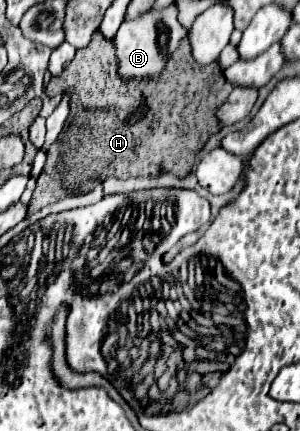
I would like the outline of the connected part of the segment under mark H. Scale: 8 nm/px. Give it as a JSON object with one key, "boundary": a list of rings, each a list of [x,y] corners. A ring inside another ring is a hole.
{"boundary":[[[94,33],[90,45],[76,51],[70,65],[46,85],[46,95],[62,95],[66,91],[74,95],[64,129],[46,153],[46,165],[36,181],[28,215],[44,205],[56,203],[64,193],[80,187],[80,183],[104,181],[110,175],[130,179],[170,173],[182,179],[192,171],[198,151],[220,131],[216,109],[226,101],[232,85],[224,79],[216,63],[200,67],[192,59],[186,37],[166,63],[158,81],[130,81],[130,85],[126,85],[118,81],[116,65],[112,41]],[[56,163],[70,165],[56,167]]]}

